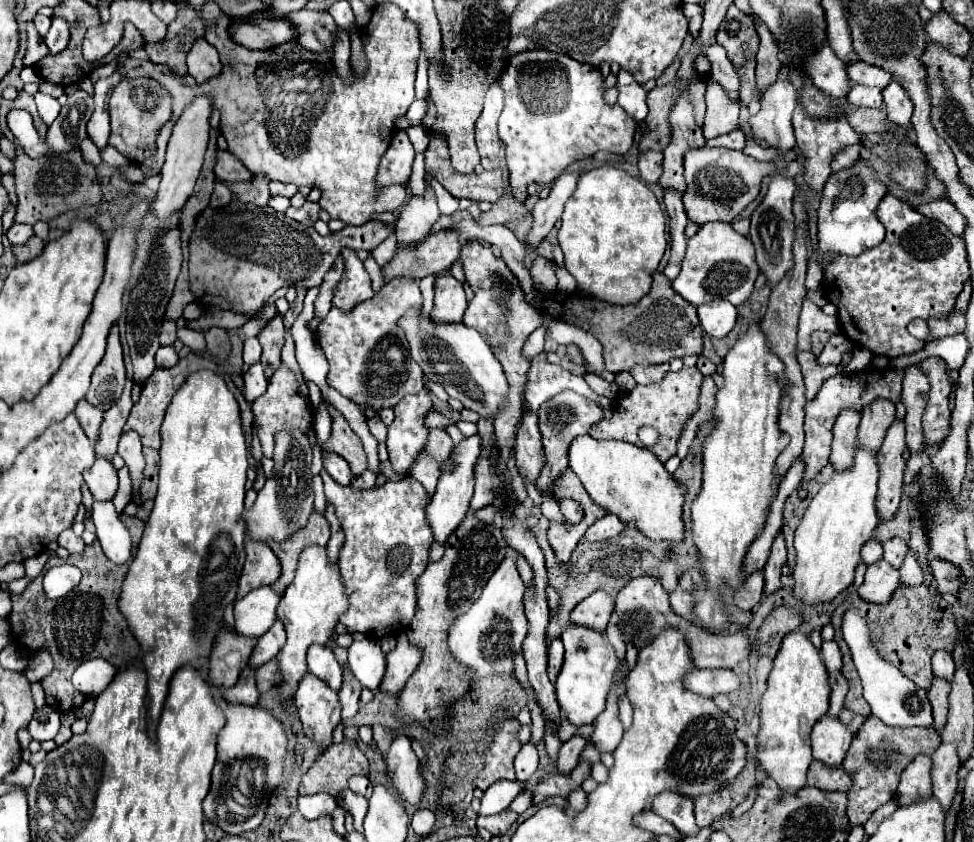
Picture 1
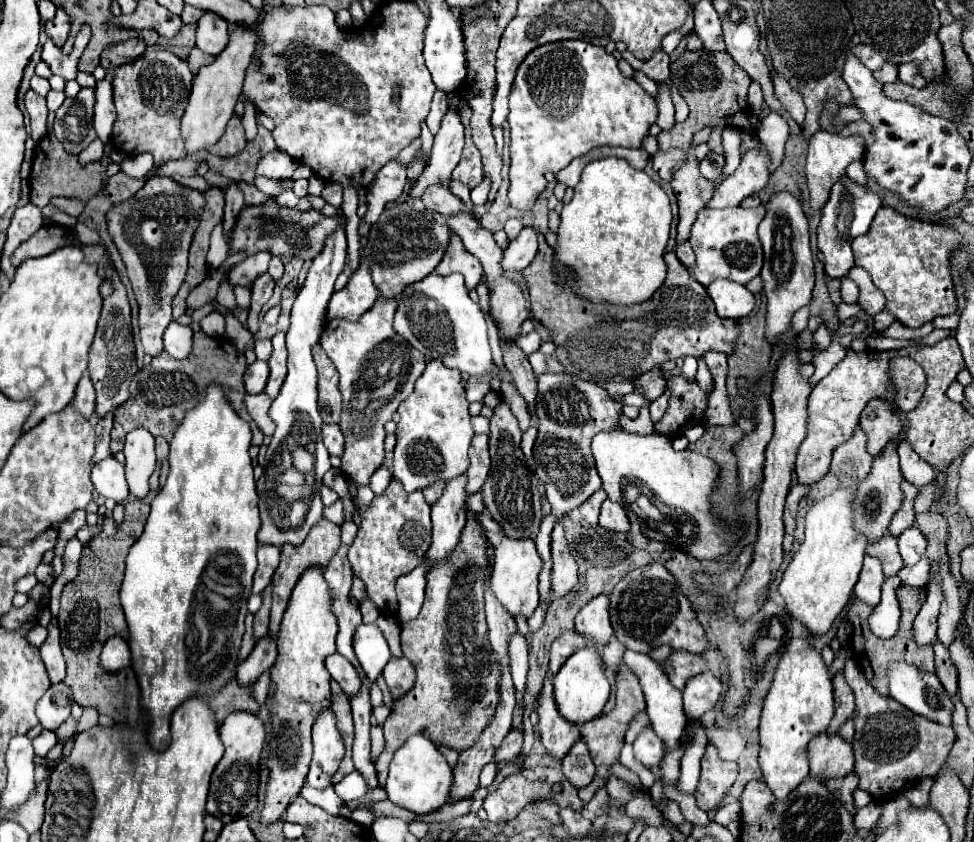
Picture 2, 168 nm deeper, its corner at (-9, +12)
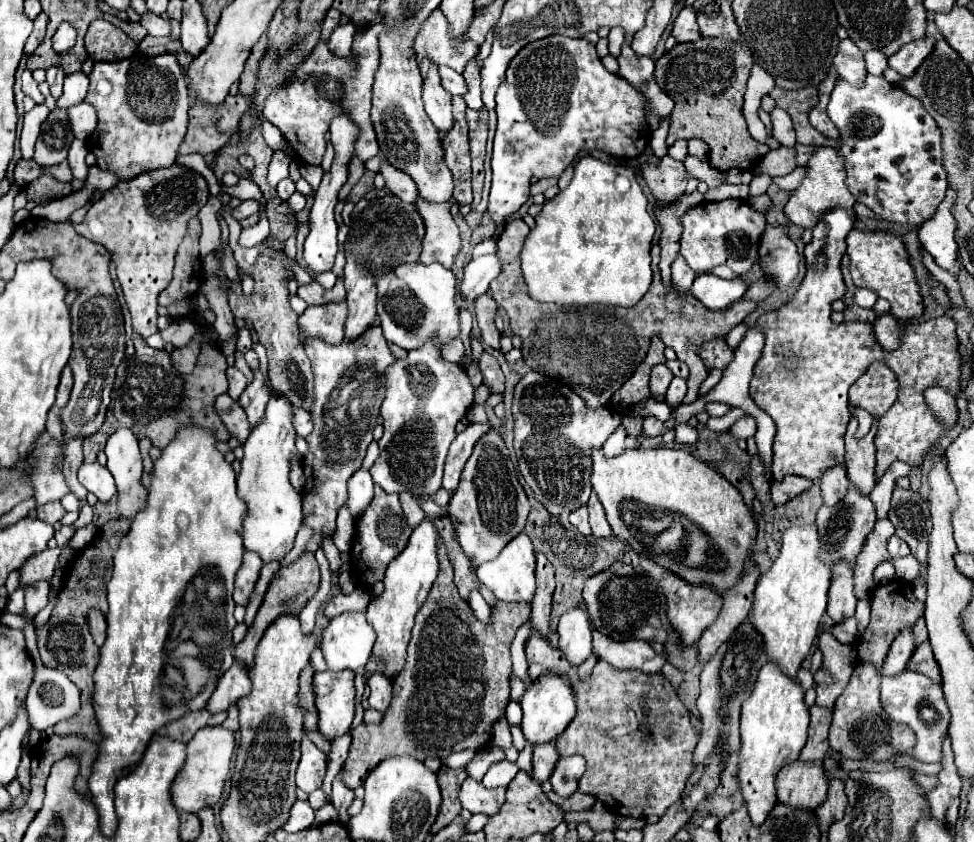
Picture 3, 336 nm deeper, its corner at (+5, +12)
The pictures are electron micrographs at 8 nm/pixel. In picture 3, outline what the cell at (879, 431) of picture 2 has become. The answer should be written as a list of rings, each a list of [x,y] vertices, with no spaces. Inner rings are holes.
[[[851,416],[847,432],[845,432],[845,468],[849,482],[861,490],[861,494],[871,494],[875,486],[875,424],[871,426],[869,434],[863,438],[855,436],[857,432],[857,418]]]

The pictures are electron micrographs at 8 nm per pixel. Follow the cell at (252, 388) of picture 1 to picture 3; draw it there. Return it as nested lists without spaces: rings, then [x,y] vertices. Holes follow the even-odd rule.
[[[233,366],[227,368],[227,378],[229,378],[229,392],[227,392],[227,394],[229,394],[233,400],[237,400],[237,398],[243,394],[245,386],[247,386],[247,378],[245,378],[237,368],[233,368]]]

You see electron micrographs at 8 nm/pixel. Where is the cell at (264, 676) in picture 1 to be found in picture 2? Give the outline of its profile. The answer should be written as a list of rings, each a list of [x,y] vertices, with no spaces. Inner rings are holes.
[[[263,672],[263,676],[255,682],[255,694],[257,694],[257,700],[259,704],[263,706],[267,696],[269,696],[269,684],[271,684],[271,678],[269,678],[269,672]]]

